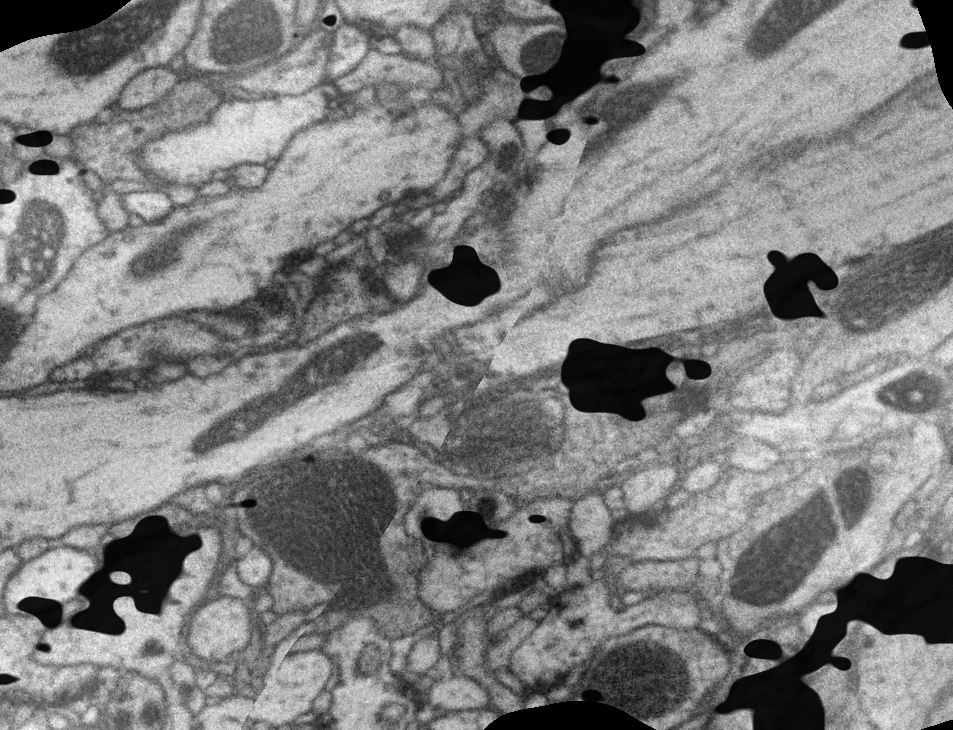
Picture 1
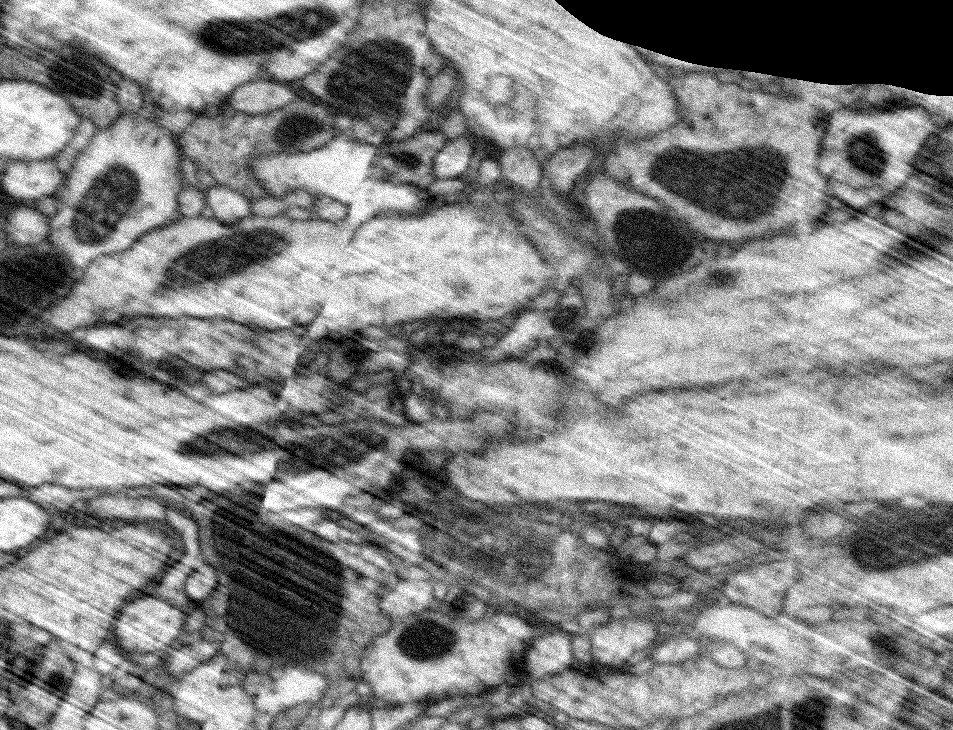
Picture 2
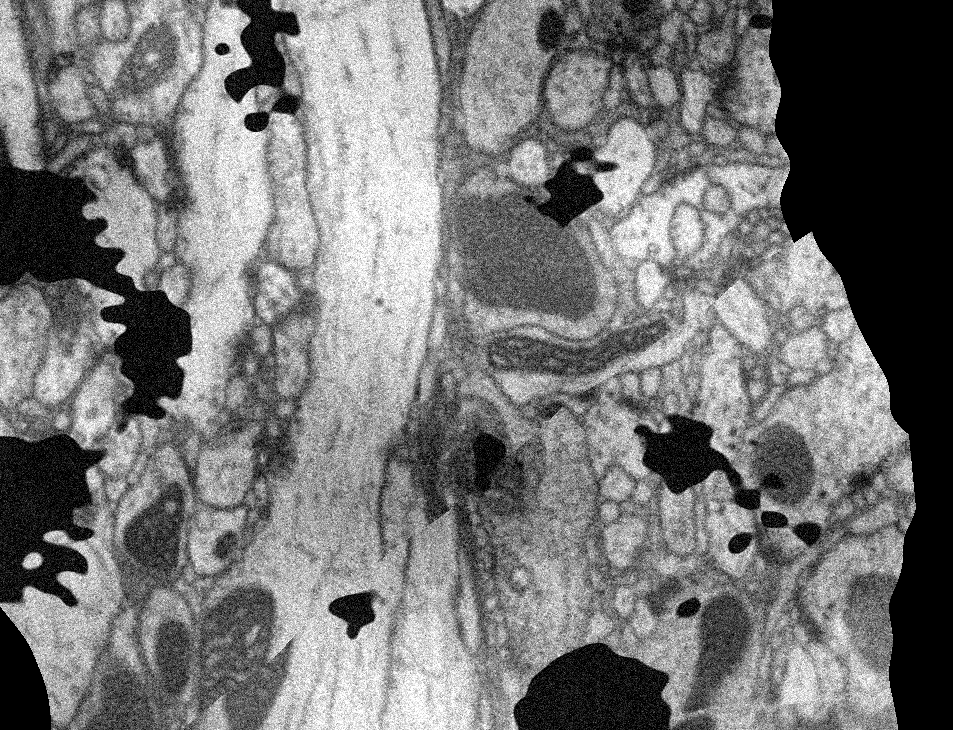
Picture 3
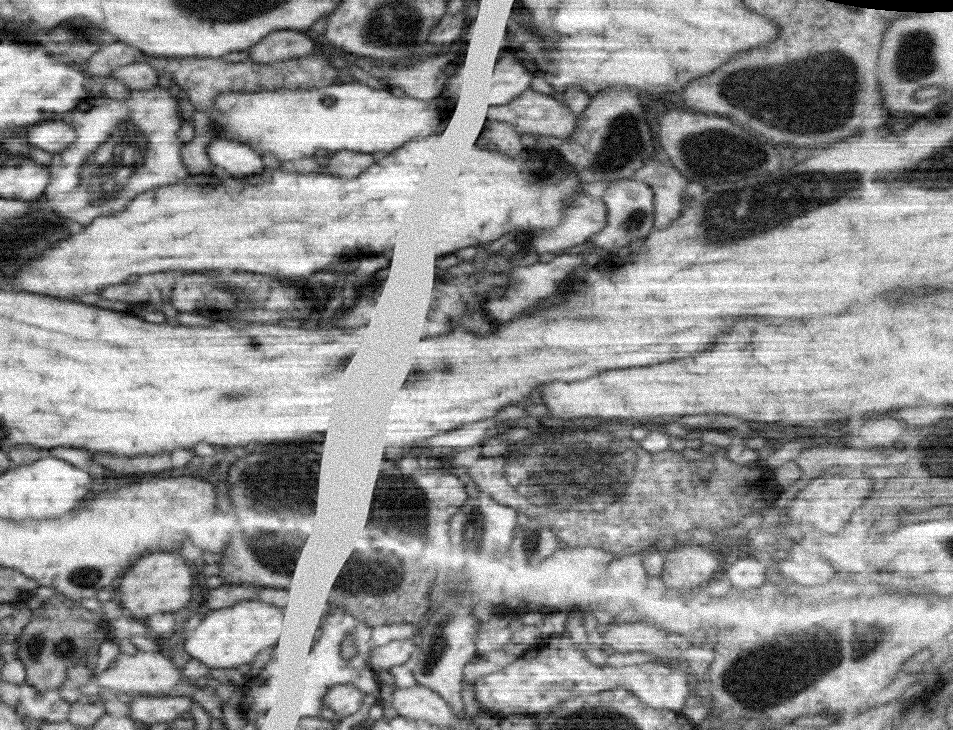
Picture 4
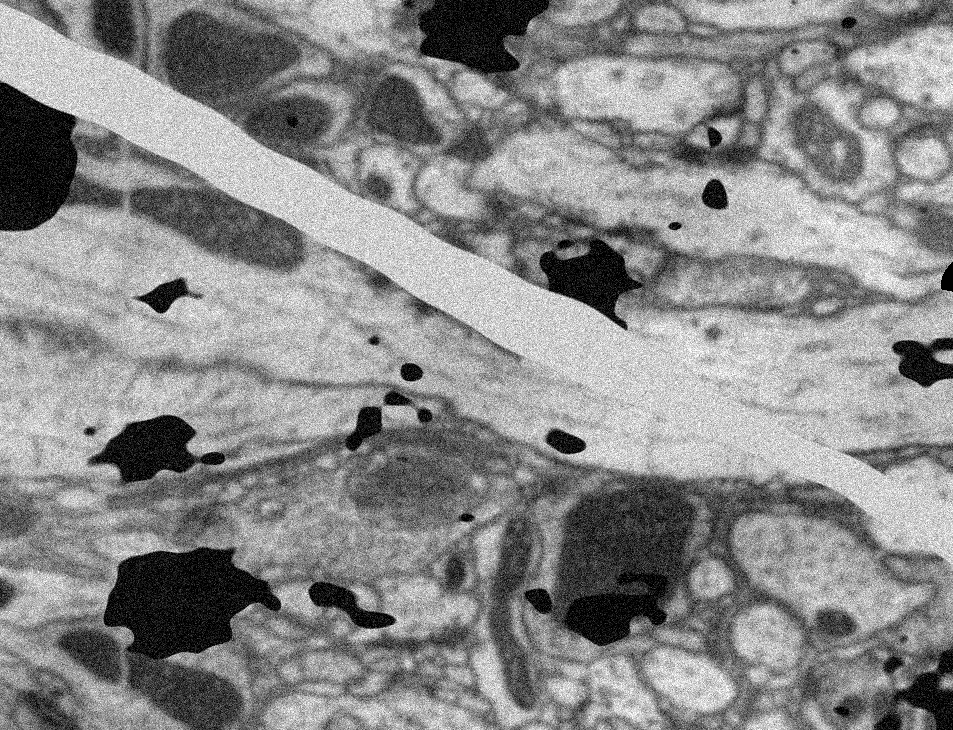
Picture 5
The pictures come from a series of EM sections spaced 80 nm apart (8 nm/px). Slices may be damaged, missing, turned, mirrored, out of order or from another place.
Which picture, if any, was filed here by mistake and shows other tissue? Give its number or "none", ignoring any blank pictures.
none

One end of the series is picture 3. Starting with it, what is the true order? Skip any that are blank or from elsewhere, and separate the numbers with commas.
3, 5, 4, 1, 2

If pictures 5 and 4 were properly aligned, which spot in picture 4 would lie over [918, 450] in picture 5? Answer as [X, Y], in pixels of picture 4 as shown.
[54, 452]

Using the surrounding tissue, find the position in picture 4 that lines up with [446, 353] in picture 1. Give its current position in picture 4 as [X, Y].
[518, 401]

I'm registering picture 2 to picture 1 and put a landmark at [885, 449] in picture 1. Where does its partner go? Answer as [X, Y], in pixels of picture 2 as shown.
[853, 690]

